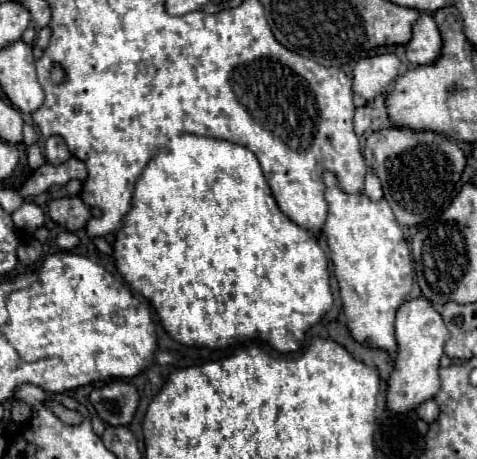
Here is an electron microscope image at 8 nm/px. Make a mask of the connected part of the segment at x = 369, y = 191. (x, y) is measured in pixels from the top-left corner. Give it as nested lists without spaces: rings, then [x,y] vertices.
[[[367,173],[367,177],[365,177],[365,195],[369,195],[371,199],[381,199],[383,197],[381,181],[377,181],[375,173]]]

